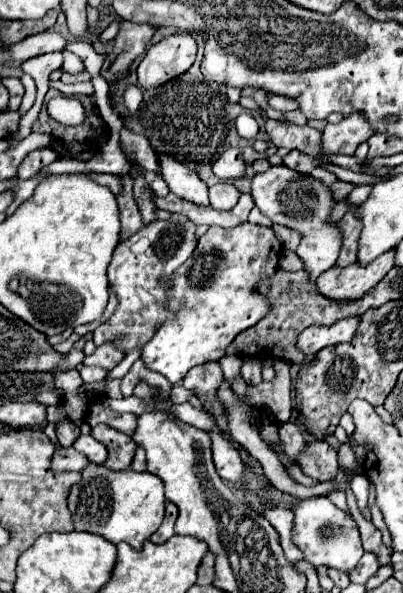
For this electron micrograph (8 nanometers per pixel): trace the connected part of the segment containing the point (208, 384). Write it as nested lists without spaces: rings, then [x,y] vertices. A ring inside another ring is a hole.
[[[206,363],[206,365],[198,365],[196,369],[192,369],[182,385],[192,391],[204,405],[204,411],[210,413],[216,421],[216,425],[228,433],[228,417],[224,417],[224,405],[220,405],[220,399],[216,397],[216,389],[222,385],[224,375],[218,363]]]

